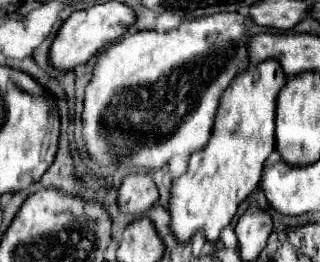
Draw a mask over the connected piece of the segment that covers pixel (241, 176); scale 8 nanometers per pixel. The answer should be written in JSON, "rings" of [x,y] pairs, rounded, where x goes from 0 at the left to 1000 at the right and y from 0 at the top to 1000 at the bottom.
{"rings":[[[838,229],[775,252],[700,351],[656,542],[600,588],[581,664],[538,702],[531,863],[563,924],[594,916],[613,885],[638,885],[656,924],[675,924],[694,870],[731,832],[744,779],[806,718],[825,611],[856,573],[856,412],[888,321],[875,237]]]}

